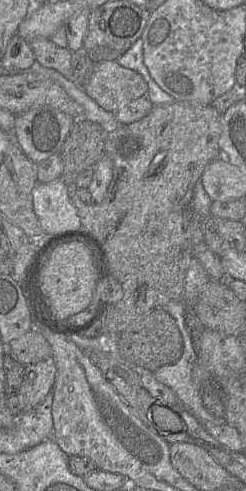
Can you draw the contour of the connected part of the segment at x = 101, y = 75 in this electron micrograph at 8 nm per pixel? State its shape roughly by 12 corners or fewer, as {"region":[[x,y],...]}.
{"region":[[117,61],[95,64],[81,88],[115,114],[148,85]]}

